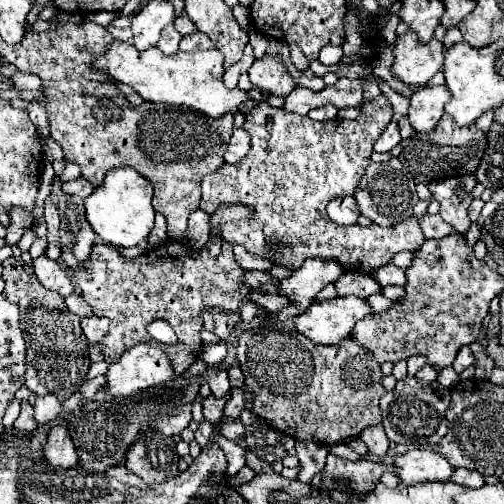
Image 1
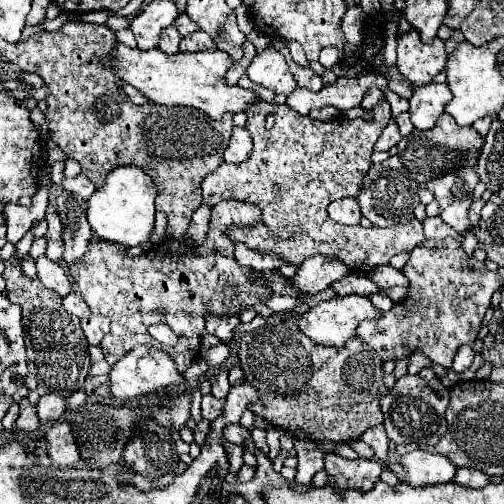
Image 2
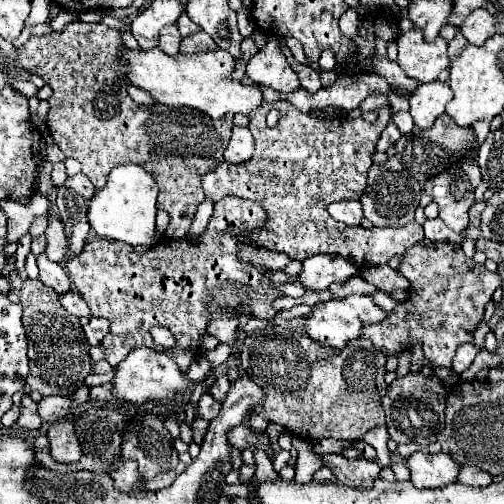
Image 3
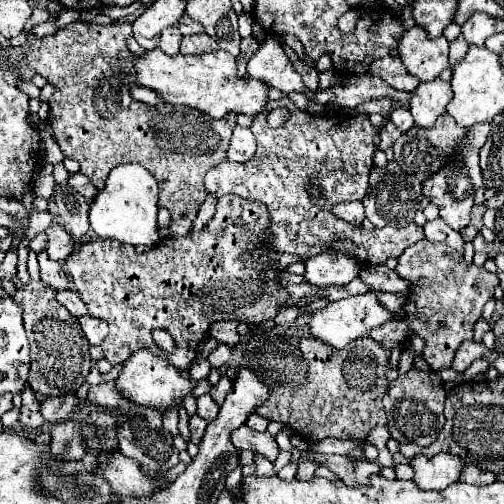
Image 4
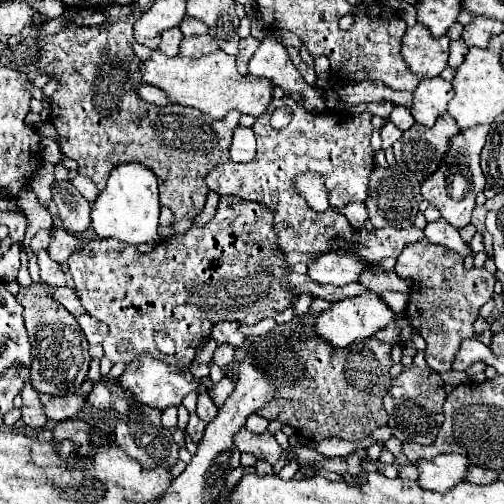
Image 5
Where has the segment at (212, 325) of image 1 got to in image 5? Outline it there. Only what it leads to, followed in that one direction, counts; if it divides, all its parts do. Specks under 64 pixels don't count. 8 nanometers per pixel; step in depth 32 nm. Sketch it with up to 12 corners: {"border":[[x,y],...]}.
{"border":[[224,322],[212,328],[218,344],[244,346],[246,336],[238,322]]}

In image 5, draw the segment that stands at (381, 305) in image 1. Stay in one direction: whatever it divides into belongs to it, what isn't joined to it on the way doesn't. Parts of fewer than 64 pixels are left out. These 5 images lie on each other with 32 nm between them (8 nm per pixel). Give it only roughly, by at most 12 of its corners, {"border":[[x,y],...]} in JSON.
{"border":[[384,292],[380,298],[394,310],[402,314],[406,308],[406,294]]}

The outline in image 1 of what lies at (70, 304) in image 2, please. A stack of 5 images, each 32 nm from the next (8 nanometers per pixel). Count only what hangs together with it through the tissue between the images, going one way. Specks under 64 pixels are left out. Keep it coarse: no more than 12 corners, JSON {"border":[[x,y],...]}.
{"border":[[70,294],[64,298],[72,314],[84,318],[92,314],[82,296]]}

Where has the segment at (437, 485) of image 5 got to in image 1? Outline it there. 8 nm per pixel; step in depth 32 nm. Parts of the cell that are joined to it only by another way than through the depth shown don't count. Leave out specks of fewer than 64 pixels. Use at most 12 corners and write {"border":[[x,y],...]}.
{"border":[[430,450],[394,460],[404,484],[448,482],[454,468]]}

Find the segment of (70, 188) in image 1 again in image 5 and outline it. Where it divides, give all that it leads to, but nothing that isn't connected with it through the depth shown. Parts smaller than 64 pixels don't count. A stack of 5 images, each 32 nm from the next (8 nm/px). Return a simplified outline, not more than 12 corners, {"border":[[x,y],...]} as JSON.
{"border":[[78,174],[72,184],[90,202],[100,194],[90,178]]}

